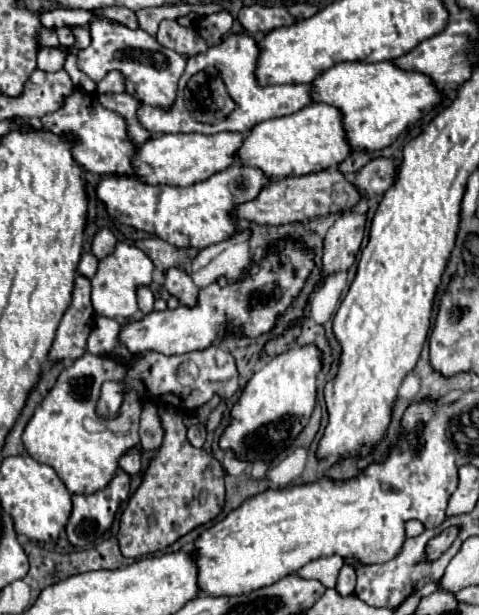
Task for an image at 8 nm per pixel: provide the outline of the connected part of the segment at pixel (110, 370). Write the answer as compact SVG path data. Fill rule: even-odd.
M90 352L82 354L80 358L74 360L72 366L68 366L60 372L56 384L52 386L48 396L42 400L42 404L36 408L34 416L30 418L30 422L26 424L26 428L22 432L22 442L24 442L26 452L34 460L54 468L54 472L60 476L60 480L72 494L92 494L92 492L106 488L106 482L110 482L110 478L114 478L114 470L118 468L118 458L130 446L140 444L138 420L140 420L140 412L142 412L142 396L136 390L124 392L122 406L120 406L116 418L106 420L96 414L96 404L100 400L102 384L104 382L124 382L124 378L126 378L126 364L116 360L112 354L104 354L104 356L96 356Z

